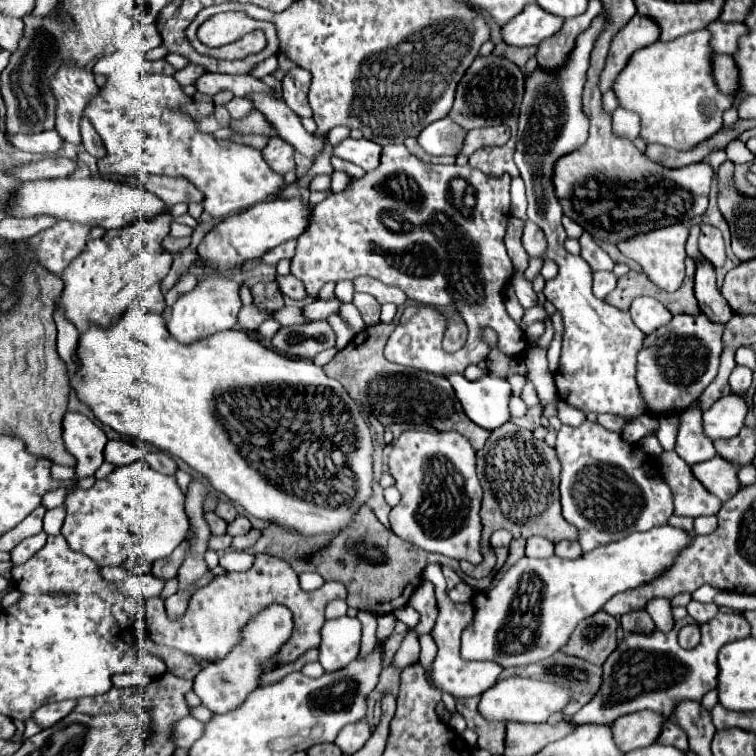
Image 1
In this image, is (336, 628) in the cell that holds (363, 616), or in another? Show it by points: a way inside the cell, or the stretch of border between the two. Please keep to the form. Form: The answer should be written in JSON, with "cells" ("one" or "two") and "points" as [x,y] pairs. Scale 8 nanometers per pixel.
{"cells":"two","points":[[356,617],[358,618],[358,621],[360,621],[361,623],[360,652],[358,653],[357,658]]}

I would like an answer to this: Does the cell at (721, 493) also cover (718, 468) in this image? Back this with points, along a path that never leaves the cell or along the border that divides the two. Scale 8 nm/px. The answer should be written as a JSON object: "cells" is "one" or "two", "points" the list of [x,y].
{"cells":"one","points":[[721,481]]}

